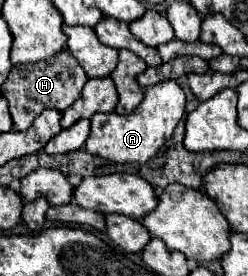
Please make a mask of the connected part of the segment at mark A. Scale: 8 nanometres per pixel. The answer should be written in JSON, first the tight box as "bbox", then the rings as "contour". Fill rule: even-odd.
{"bbox":[86,81,186,163],"contour":[[[162,81],[144,91],[144,99],[138,109],[134,109],[128,115],[118,113],[96,113],[92,121],[90,137],[86,139],[86,149],[92,155],[104,157],[114,163],[146,163],[152,159],[158,149],[166,143],[166,139],[172,137],[174,127],[184,115],[186,107],[186,95],[182,87],[174,81]]]}

